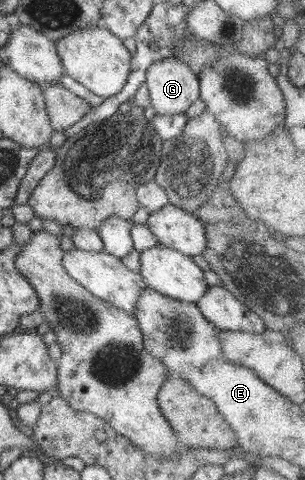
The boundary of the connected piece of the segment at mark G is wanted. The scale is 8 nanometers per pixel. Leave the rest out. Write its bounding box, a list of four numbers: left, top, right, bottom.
[145,59,200,114]

